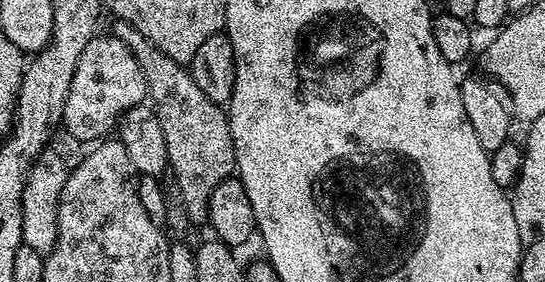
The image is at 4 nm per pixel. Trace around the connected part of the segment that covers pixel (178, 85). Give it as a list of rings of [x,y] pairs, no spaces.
[[[115,19],[112,24],[111,35],[128,45],[145,74],[147,93],[168,144],[169,167],[178,180],[180,205],[189,223],[203,225],[209,219],[210,200],[216,185],[235,173],[235,145],[232,144],[229,115],[197,87],[185,63],[156,48],[130,21]]]

